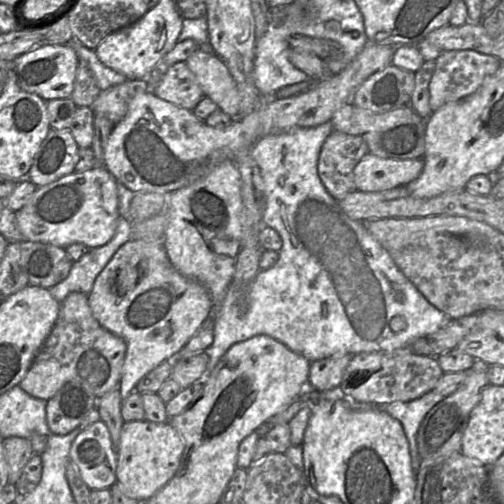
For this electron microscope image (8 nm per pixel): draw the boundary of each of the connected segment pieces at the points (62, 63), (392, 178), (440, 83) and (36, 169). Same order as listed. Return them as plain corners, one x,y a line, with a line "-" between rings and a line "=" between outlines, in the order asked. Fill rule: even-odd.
68,44
33,49
14,60
14,71
20,88
37,94
43,100
70,98
74,88
79,58
=
365,155
355,166
354,184
359,192
380,192
405,186
423,170
422,159
394,160
=
474,50
443,51
435,60
435,70
429,83
429,105
433,112
448,102
456,101
473,94
503,64
492,55
=
50,129
25,179
41,187
73,173
79,149
70,129

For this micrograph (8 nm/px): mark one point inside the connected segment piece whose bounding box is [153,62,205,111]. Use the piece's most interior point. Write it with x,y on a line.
178,86

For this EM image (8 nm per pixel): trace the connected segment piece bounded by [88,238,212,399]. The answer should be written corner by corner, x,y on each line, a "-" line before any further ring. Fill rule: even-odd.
131,238
113,255
108,264
96,277
88,294
88,302
94,318
116,336
124,339
127,350
123,372
119,381
122,399
135,391
137,383
148,372
162,362
175,359
191,337
206,323
212,313
212,301
207,289
199,282
182,275
170,262
163,240
140,240
-
127,263
138,265
140,277
135,288
124,296
118,296
114,284
119,270

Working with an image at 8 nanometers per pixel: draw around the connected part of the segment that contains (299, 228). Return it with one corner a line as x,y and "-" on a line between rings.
327,121
315,127
297,128
288,132
267,135
257,141
251,148
249,153
260,170
266,194
266,207
262,216
263,227
270,227
277,231
283,244
279,251
279,259
273,267
260,270
254,280
247,286
232,285
231,283
214,321
213,343
205,350
209,357
208,368
216,366
231,346
257,335
270,336
313,362
348,353
358,354
361,352
408,349
409,345
417,338
436,332
453,320
446,313
433,306
399,270
389,253
367,231
364,222
349,218
340,208
338,201
326,191
319,178
317,164
321,147
332,130
332,123

